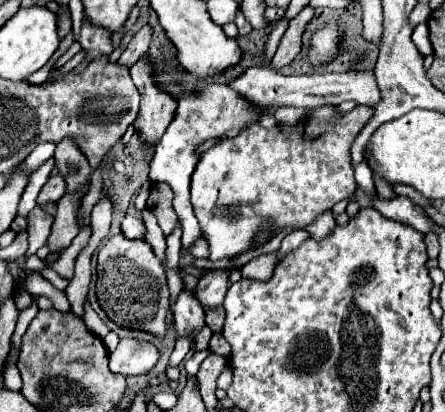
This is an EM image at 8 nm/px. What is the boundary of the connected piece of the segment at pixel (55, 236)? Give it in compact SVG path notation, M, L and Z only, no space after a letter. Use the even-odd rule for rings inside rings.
M70 193L64 195L56 205L56 221L52 225L52 235L48 239L50 251L56 249L66 249L72 239L78 235L78 225L76 225L76 207L80 201L80 193Z

